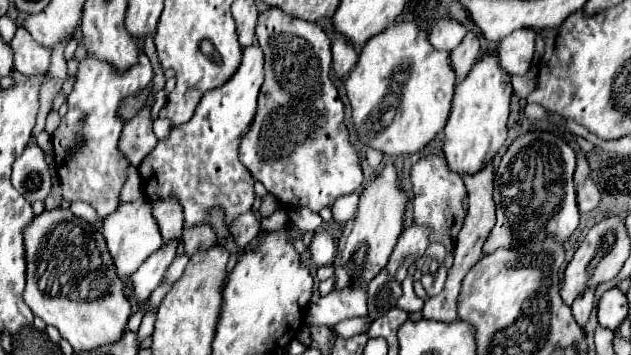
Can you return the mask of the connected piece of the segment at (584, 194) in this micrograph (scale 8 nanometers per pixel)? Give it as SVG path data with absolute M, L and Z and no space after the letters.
M587 179L579 191L577 191L577 203L579 203L579 211L581 213L587 213L591 211L593 207L599 205L599 191L595 187L595 183L591 183L591 179Z

